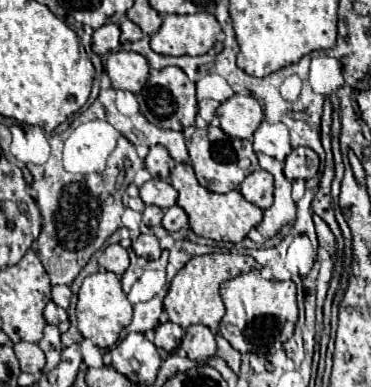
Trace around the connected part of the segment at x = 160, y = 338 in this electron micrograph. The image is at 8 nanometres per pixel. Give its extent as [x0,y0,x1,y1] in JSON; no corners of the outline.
[153,321,185,353]

